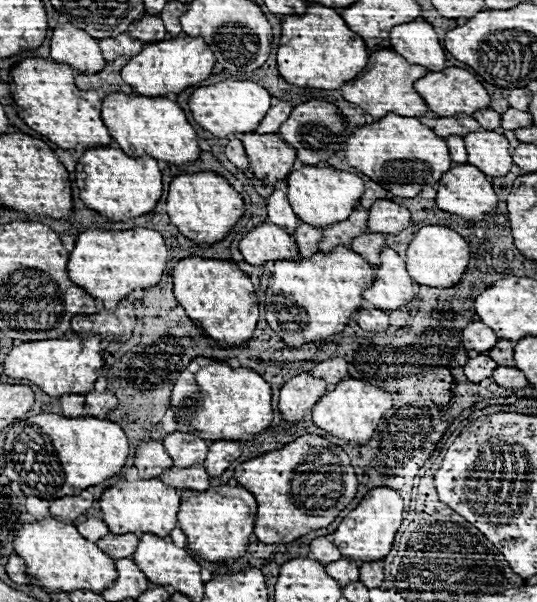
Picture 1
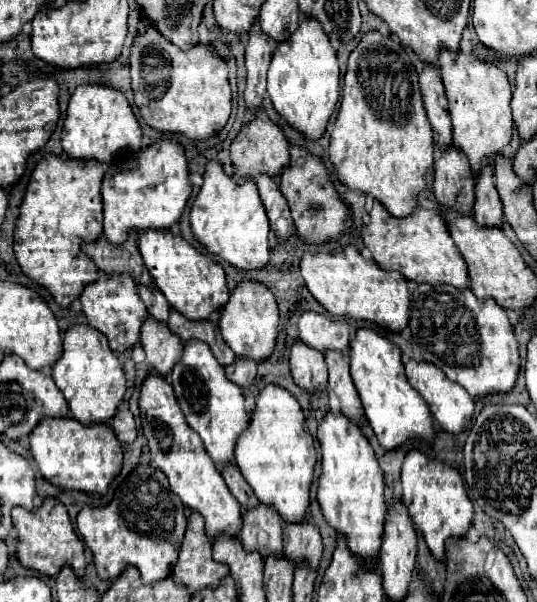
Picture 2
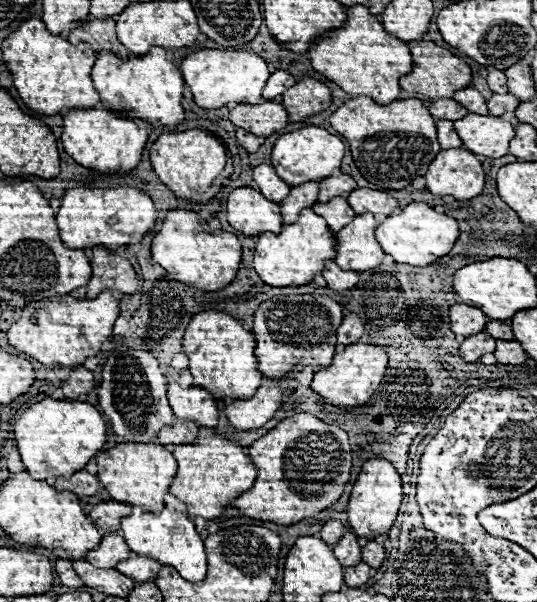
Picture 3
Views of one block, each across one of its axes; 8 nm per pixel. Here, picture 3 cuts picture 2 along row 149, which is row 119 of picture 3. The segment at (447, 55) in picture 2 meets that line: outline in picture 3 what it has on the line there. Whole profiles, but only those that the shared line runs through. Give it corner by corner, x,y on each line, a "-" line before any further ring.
468,112
462,120
454,120
454,126
470,152
488,158
508,154
508,144
514,138
514,126
500,116
480,116

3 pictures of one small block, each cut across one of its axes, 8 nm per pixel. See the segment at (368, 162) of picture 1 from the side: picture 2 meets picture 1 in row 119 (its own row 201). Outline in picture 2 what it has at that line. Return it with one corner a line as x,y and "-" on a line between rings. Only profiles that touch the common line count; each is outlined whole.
370,30
362,36
356,50
350,52
342,88
342,102
336,122
332,126
330,156
340,180
350,190
370,194
372,198
380,200
390,214
396,214
398,218
410,212
418,204
418,194
428,188
424,174
434,160
432,126
424,110
424,100
418,86
418,72
398,38
382,36
378,30

